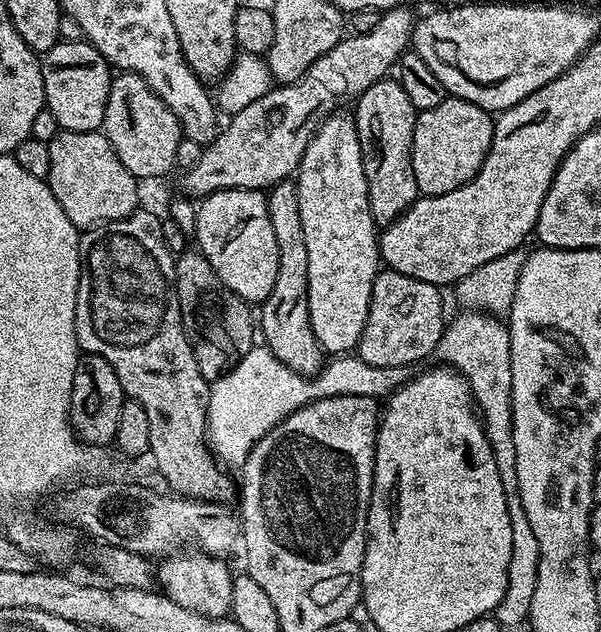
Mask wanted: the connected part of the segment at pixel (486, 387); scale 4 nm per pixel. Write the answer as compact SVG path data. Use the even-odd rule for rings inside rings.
M462 311L452 323L444 327L441 339L435 351L436 358L440 363L454 368L466 378L472 399L476 407L481 411L481 418L486 430L486 438L489 439L490 449L493 450L493 458L500 475L501 486L506 494L511 492L511 484L517 484L517 456L513 441L512 430L512 352L510 329L494 315L481 311Z

